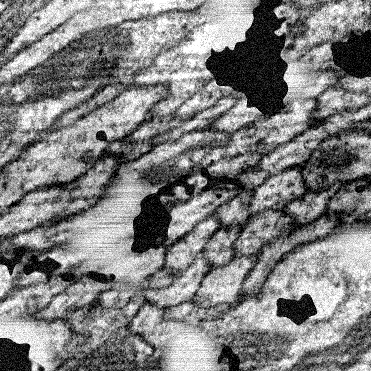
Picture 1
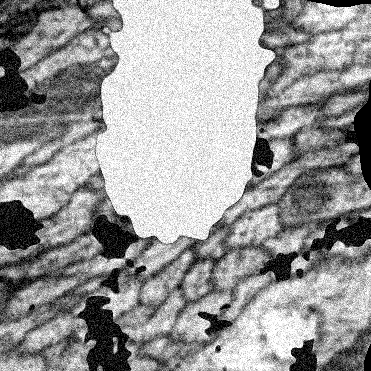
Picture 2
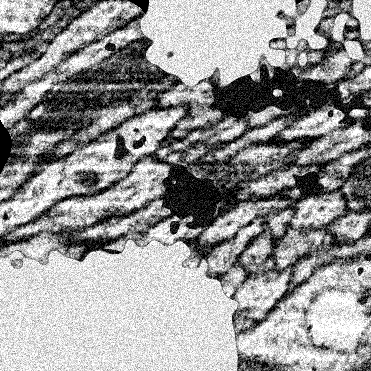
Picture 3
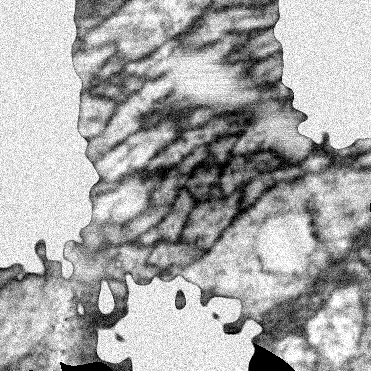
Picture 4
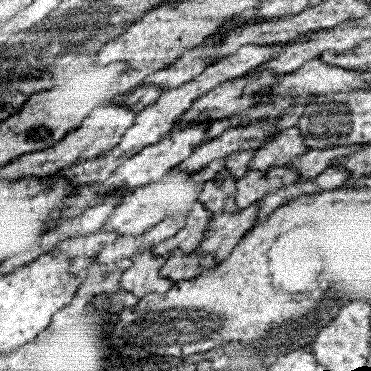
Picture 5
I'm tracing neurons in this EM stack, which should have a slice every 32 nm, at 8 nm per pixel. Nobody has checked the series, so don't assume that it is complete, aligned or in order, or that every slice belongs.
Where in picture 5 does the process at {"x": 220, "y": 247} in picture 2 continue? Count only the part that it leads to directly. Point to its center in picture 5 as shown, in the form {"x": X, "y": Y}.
{"x": 236, "y": 164}

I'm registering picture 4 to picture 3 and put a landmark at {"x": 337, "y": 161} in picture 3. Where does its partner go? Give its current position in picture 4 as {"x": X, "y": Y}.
{"x": 274, "y": 86}

